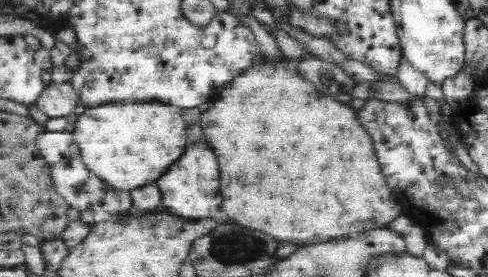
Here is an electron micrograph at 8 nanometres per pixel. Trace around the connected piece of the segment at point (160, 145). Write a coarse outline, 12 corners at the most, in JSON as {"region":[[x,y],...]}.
{"region":[[106,102],[73,137],[100,180],[157,182],[188,142],[181,108]]}

